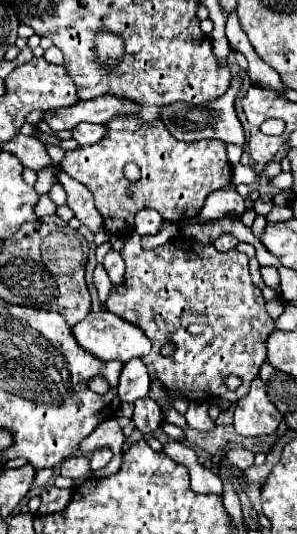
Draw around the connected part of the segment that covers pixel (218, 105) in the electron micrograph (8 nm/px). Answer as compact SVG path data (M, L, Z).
M236 79L230 83L228 91L212 101L212 103L206 103L206 105L188 105L188 103L170 103L166 107L160 109L160 119L164 121L166 129L180 141L198 141L198 139L220 139L224 143L234 143L234 145L244 145L244 129L242 129L242 123L238 121L236 117L236 111L234 111L234 99L240 91L240 85L242 81Z

